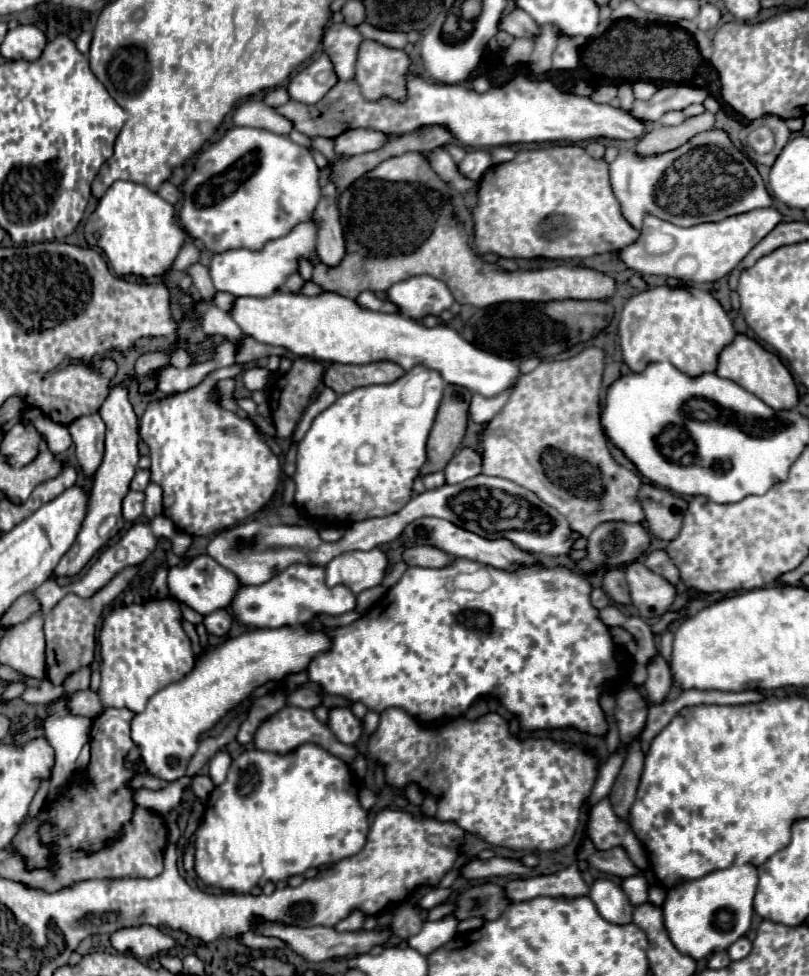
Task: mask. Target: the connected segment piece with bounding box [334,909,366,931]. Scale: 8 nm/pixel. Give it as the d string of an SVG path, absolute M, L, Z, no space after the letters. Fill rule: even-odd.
M356 909L356 911L352 911L350 917L346 917L344 921L340 921L334 929L336 929L336 931L358 931L358 929L362 927L364 919L366 919L366 917Z

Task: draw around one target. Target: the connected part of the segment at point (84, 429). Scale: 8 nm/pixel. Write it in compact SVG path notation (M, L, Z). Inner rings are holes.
M98 413L72 421L70 435L76 445L76 457L84 477L92 477L104 457L104 421Z

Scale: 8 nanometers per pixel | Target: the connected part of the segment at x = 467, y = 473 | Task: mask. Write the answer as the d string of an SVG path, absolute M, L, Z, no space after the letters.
M462 447L444 469L446 483L450 485L476 477L480 471L482 471L482 455L474 447Z

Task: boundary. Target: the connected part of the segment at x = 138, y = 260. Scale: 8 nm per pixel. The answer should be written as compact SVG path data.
M116 181L98 201L96 211L88 217L84 237L90 247L102 249L116 275L148 279L164 275L172 267L180 247L184 245L186 233L176 221L174 207L158 193L142 183Z

